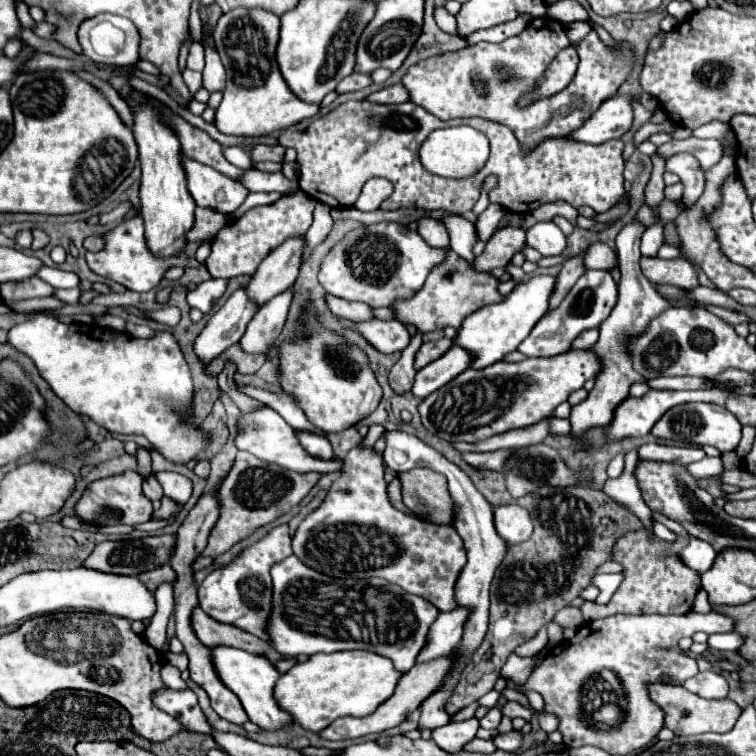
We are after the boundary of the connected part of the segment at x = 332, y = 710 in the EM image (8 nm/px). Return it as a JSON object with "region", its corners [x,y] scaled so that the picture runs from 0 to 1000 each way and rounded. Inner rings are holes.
{"region":[[[448,861],[440,866],[419,864],[419,866],[411,866],[403,877],[393,877],[377,893],[372,893],[372,898],[364,906],[364,925],[366,925],[366,930],[372,930],[372,935],[377,940],[382,940],[388,946],[388,951],[398,962],[422,970],[438,954],[443,954],[448,948],[483,948],[483,946],[493,943],[507,927],[512,927],[522,917],[522,909],[525,909],[530,893],[533,890],[520,882],[517,872],[491,864],[491,861]]]}

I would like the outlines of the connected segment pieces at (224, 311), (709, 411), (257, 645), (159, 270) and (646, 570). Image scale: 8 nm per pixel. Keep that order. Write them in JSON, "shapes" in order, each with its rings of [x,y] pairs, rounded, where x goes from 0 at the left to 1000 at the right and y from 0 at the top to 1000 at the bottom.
{"shapes":[[[[324,380],[306,388],[300,401],[276,422],[261,446],[258,467],[274,480],[287,475],[298,462],[321,446],[327,427],[340,414],[340,406],[343,403],[327,393]]],[[[903,533],[903,536],[888,538],[885,546],[880,546],[866,560],[861,573],[866,578],[885,581],[885,583],[893,583],[893,586],[906,586],[906,589],[922,589],[922,591],[943,589],[954,599],[962,599],[962,597],[972,597],[978,583],[980,583],[980,560],[975,557],[975,552],[970,552],[970,546],[964,546],[954,536],[943,536],[943,533]]],[[[261,803],[255,808],[255,832],[258,832],[263,848],[276,858],[298,853],[298,856],[311,856],[311,858],[321,858],[335,866],[353,869],[358,877],[366,877],[369,872],[374,872],[374,866],[369,866],[348,845],[343,845],[321,832],[313,832],[308,827],[295,827],[295,824],[282,821],[276,813],[271,813],[271,808],[266,803]]],[[[184,284],[176,287],[176,290],[168,290],[165,295],[160,295],[149,306],[139,308],[136,313],[142,319],[139,329],[131,332],[131,335],[115,335],[112,337],[118,356],[123,361],[128,361],[128,364],[134,364],[134,366],[139,366],[144,372],[160,374],[168,382],[181,385],[181,388],[192,388],[192,385],[200,385],[202,380],[208,380],[210,372],[213,372],[213,366],[216,366],[216,361],[226,356],[226,353],[249,354],[263,353],[266,351],[259,343],[250,343],[245,333],[228,340],[205,340],[200,335],[200,329],[194,327],[190,292]]],[[[853,700],[821,710],[821,716],[816,716],[811,726],[811,739],[816,745],[824,745],[827,766],[803,800],[790,800],[779,794],[770,799],[767,806],[772,821],[779,824],[784,819],[806,816],[813,811],[902,813],[914,808],[919,784],[925,782],[925,761],[901,745],[898,729],[903,726],[903,721],[909,721],[906,710],[898,710],[896,718],[885,721],[869,710],[861,713]]]]}

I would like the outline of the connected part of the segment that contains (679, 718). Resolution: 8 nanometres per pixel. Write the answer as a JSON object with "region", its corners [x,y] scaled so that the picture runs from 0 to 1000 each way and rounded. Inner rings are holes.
{"region":[[[858,906],[861,925],[880,940],[880,962],[888,964],[893,972],[925,972],[925,970],[962,970],[980,938],[967,927],[967,925],[951,925],[951,927],[938,927],[925,919],[917,919],[906,909],[890,909],[890,906]]]}

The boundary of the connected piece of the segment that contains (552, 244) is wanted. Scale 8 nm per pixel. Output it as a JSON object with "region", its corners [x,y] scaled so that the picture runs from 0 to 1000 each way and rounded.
{"region":[[[713,292],[697,303],[697,324],[716,337],[742,337],[747,329],[747,311],[729,292]]]}

